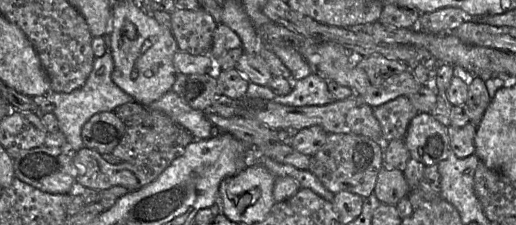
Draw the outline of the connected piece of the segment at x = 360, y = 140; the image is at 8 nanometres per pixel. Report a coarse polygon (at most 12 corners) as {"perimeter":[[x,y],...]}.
{"perimeter":[[328,134],[309,170],[333,194],[373,194],[383,142]]}

